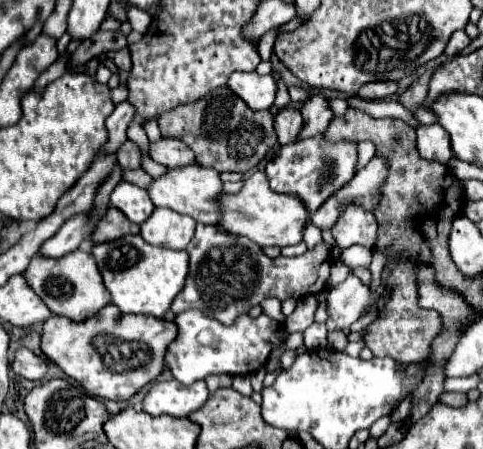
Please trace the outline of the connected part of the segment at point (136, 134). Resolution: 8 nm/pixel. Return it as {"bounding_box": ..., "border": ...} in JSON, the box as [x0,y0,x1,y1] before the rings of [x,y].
{"bounding_box":[128,120,150,158],"border":[[[134,120],[132,122],[132,126],[128,128],[128,138],[140,148],[140,154],[142,156],[146,156],[146,158],[150,158],[150,154],[148,154],[148,138],[146,138],[146,132],[144,132],[144,128],[142,126],[138,126],[138,120]]]}

